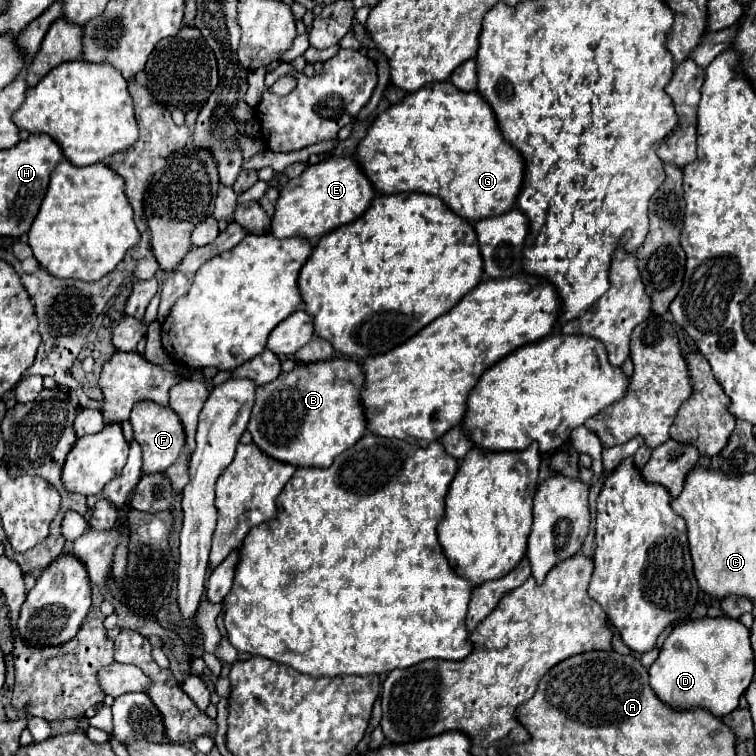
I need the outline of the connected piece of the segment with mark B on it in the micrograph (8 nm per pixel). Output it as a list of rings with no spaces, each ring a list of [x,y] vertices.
[[[332,358],[324,362],[298,364],[298,368],[294,368],[292,372],[282,372],[274,382],[256,388],[256,404],[252,408],[248,432],[252,434],[254,444],[276,460],[296,466],[328,468],[332,460],[340,456],[340,452],[356,444],[366,434],[368,422],[360,398],[362,388],[364,388],[364,370],[356,360]]]

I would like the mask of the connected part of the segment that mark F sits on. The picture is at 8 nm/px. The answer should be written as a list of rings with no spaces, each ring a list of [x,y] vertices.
[[[144,400],[132,408],[130,422],[134,428],[134,438],[142,446],[142,472],[164,472],[182,456],[186,448],[186,432],[182,420],[170,406],[160,406],[150,400]]]

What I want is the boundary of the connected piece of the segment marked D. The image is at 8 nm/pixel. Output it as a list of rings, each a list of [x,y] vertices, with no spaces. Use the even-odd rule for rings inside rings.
[[[700,618],[676,626],[664,640],[656,662],[648,668],[650,686],[670,708],[692,710],[706,708],[722,718],[736,710],[740,696],[754,676],[754,652],[750,646],[750,630],[734,618]]]

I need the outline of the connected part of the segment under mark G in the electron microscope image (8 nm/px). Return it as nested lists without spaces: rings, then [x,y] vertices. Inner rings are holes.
[[[448,80],[426,84],[408,94],[400,104],[382,112],[358,146],[358,162],[380,194],[420,192],[438,196],[448,208],[458,216],[466,216],[470,222],[510,212],[516,206],[524,182],[524,160],[520,152],[504,140],[492,106],[486,104],[476,90],[462,92]]]

